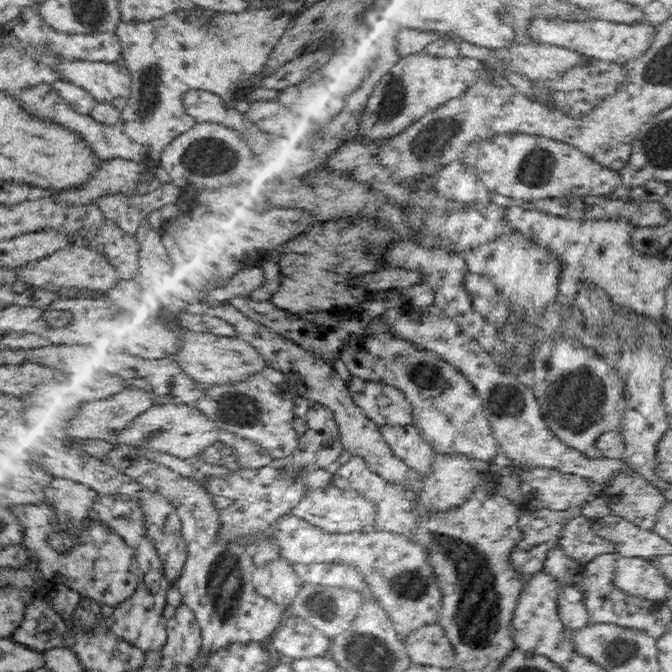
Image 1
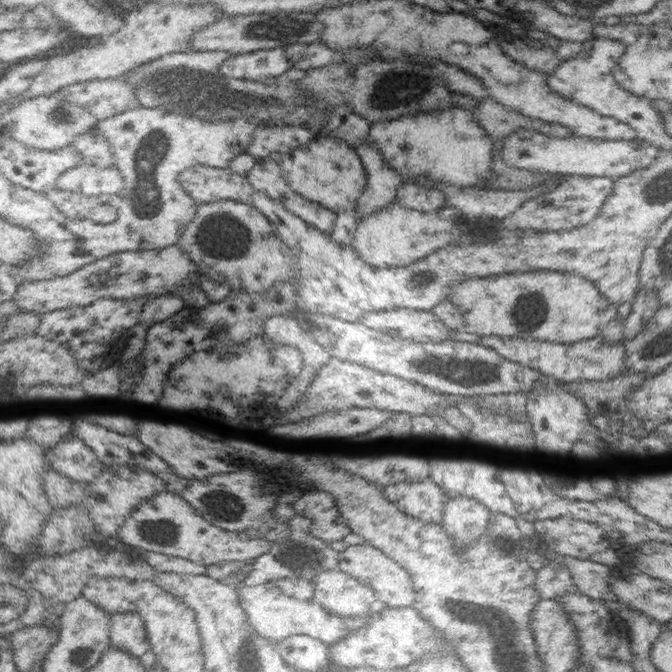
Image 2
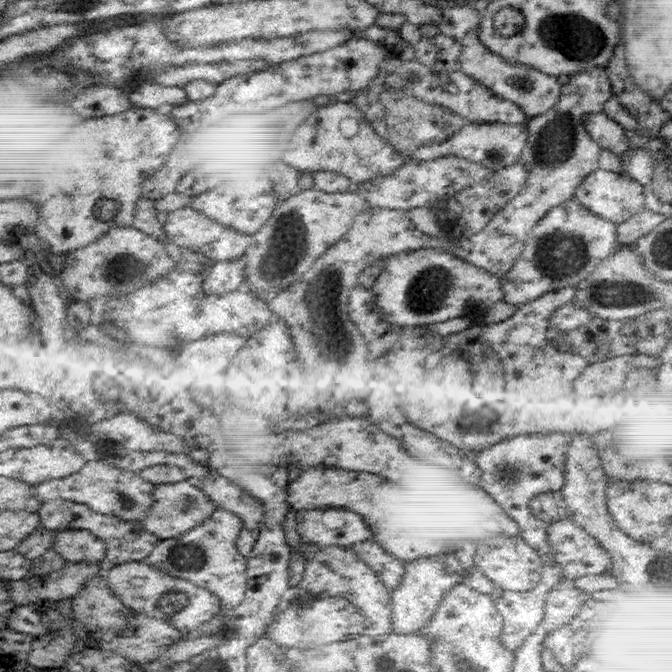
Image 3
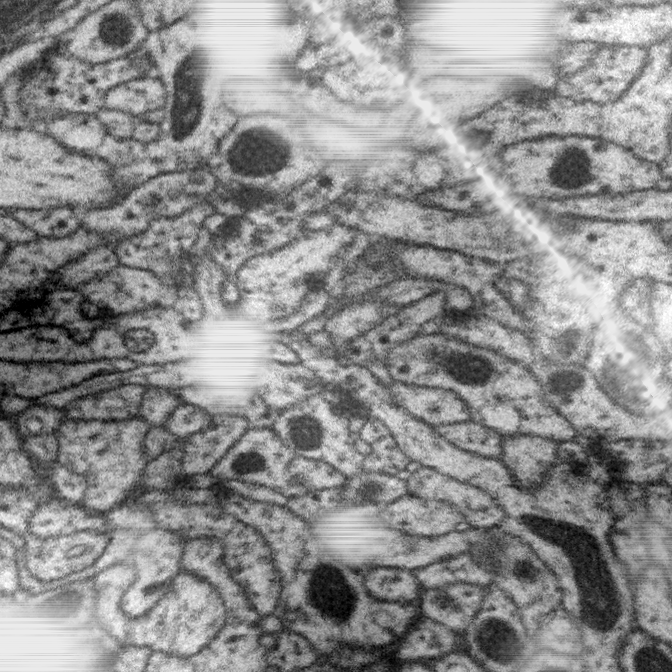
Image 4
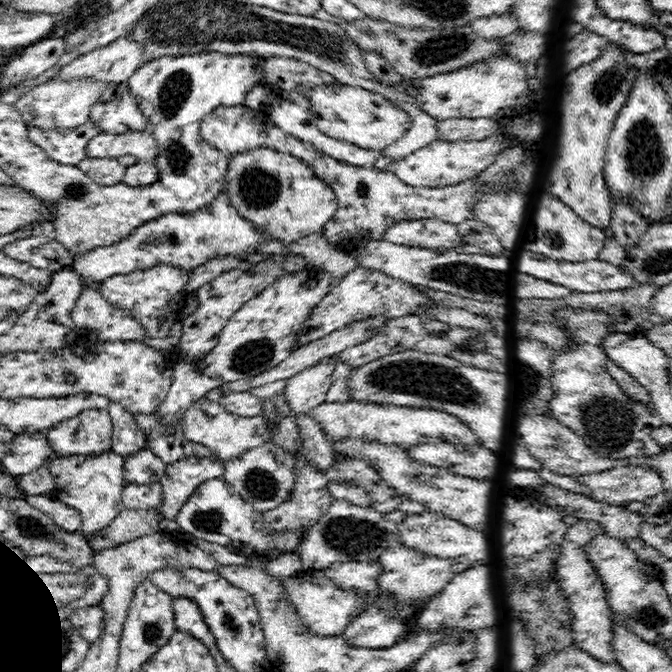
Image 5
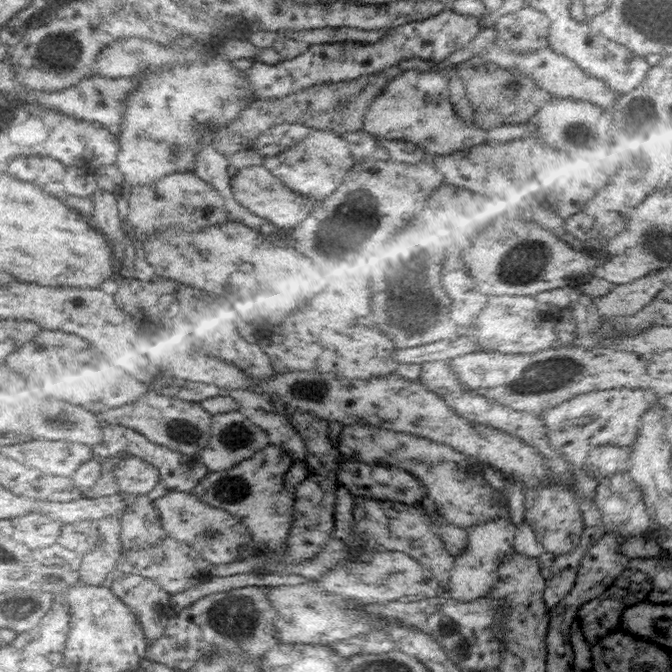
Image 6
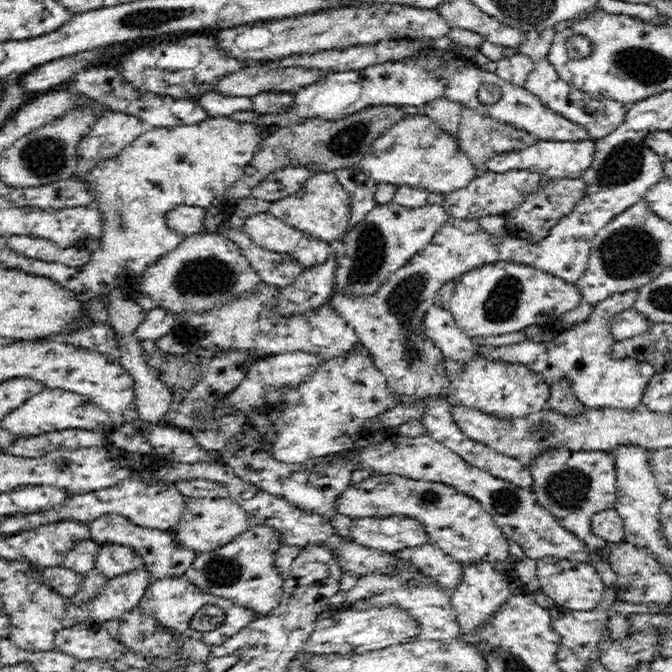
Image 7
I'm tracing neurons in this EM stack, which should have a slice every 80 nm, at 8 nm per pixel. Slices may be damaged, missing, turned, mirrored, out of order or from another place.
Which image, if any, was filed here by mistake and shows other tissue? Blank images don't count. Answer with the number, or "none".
none

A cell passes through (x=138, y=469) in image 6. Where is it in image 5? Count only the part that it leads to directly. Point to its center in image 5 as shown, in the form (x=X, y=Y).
(x=149, y=467)

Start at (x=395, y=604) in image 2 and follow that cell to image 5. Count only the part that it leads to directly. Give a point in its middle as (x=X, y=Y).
(x=433, y=533)

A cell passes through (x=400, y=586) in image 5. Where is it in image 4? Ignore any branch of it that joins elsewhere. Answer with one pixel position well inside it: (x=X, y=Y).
(x=412, y=514)

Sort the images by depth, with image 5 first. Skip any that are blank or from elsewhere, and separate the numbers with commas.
5, 2, 4, 1, 7, 3, 6

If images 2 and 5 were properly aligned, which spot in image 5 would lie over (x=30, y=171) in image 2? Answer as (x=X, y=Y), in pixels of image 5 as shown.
(x=59, y=145)

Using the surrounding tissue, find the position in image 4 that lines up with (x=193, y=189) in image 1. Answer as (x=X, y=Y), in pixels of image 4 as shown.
(x=244, y=192)

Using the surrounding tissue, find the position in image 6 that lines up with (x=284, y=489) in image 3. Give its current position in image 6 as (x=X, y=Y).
(x=328, y=435)

